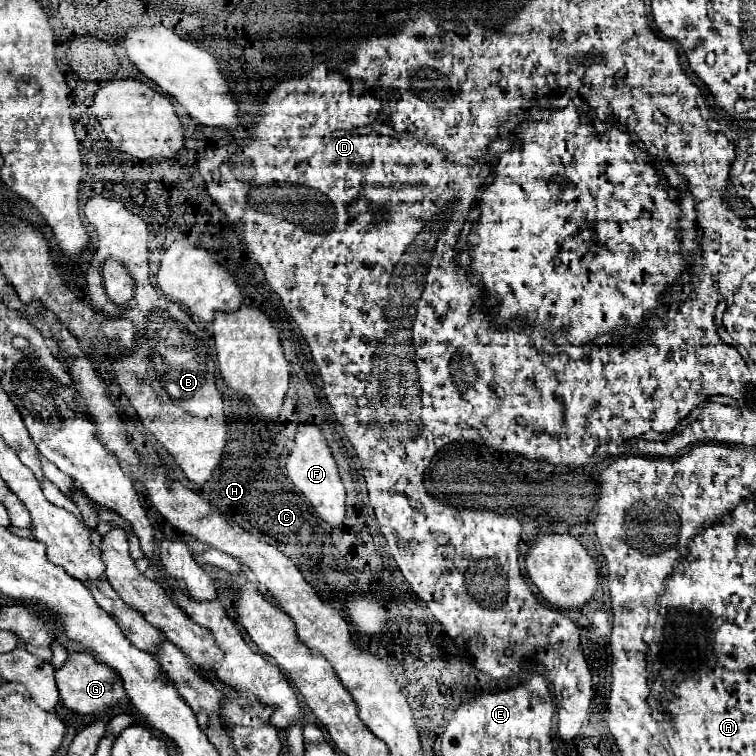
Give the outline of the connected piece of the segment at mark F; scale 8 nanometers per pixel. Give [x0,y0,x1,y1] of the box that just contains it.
[287,425,345,527]

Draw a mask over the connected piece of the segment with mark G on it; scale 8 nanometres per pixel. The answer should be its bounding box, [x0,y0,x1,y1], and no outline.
[55,653,129,717]

